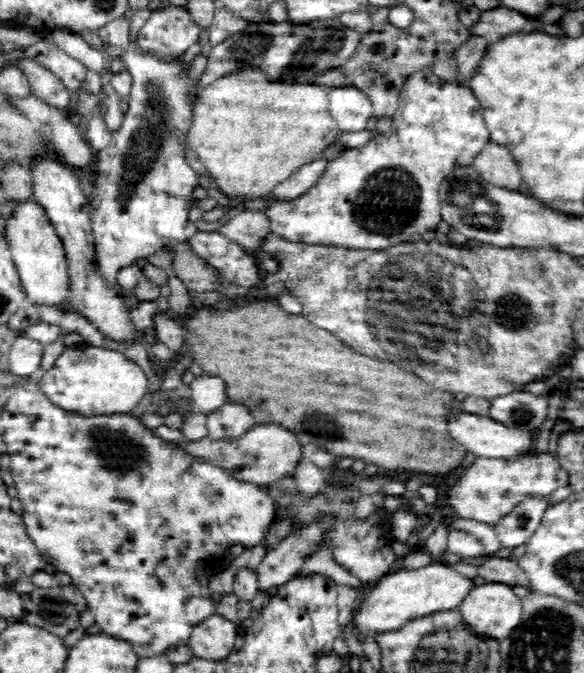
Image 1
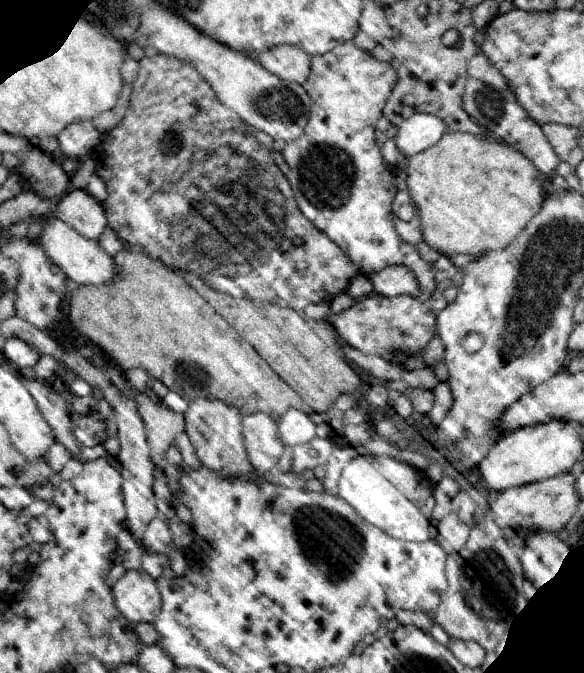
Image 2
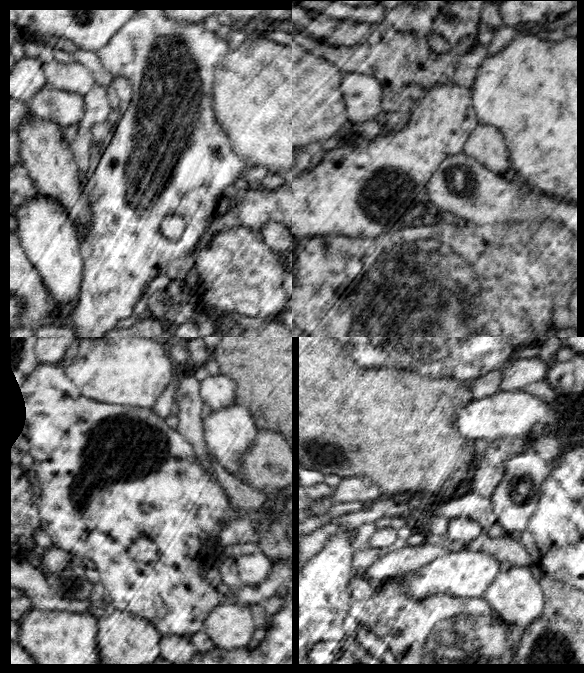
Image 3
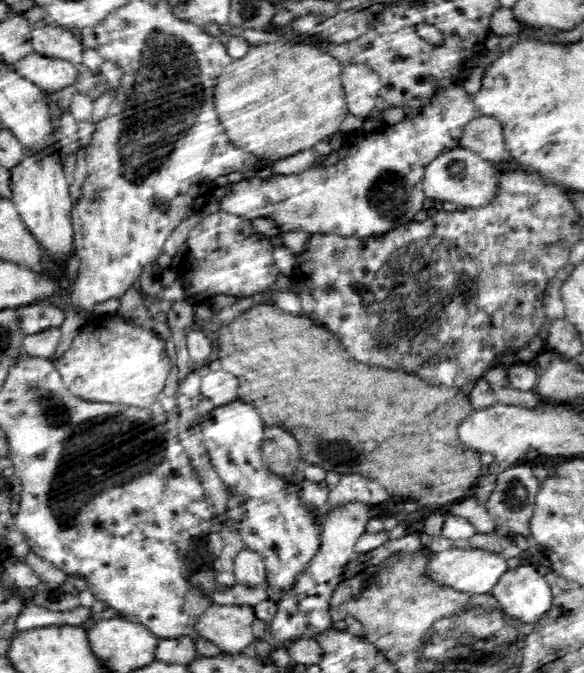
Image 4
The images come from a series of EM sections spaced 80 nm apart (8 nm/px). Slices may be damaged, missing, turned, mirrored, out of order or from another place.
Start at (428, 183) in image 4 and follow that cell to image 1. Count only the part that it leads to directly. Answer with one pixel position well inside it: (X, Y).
(476, 209)

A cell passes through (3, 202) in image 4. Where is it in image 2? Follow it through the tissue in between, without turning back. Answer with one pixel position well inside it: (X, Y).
(549, 505)

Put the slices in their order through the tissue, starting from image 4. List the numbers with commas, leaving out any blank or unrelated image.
4, 3, 2, 1

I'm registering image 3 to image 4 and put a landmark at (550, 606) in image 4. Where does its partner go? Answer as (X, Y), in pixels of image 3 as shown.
(546, 610)

